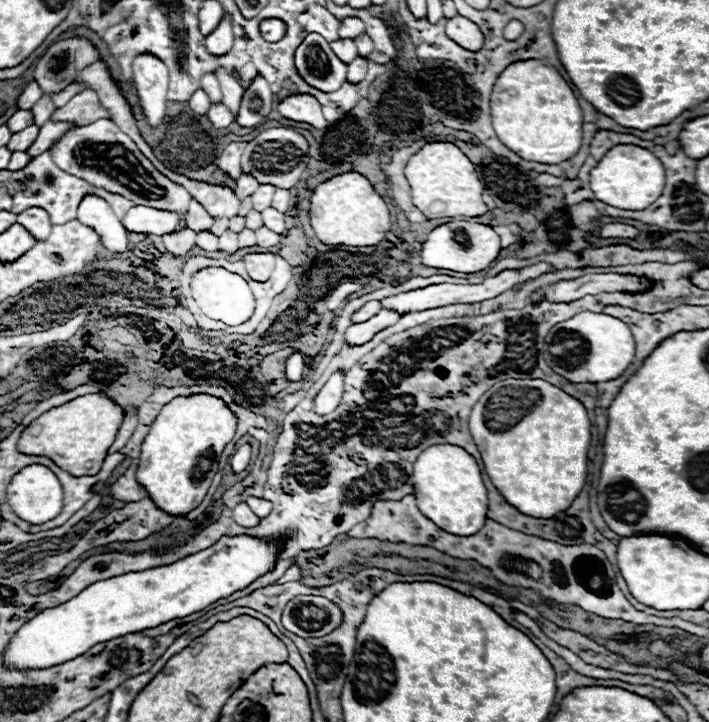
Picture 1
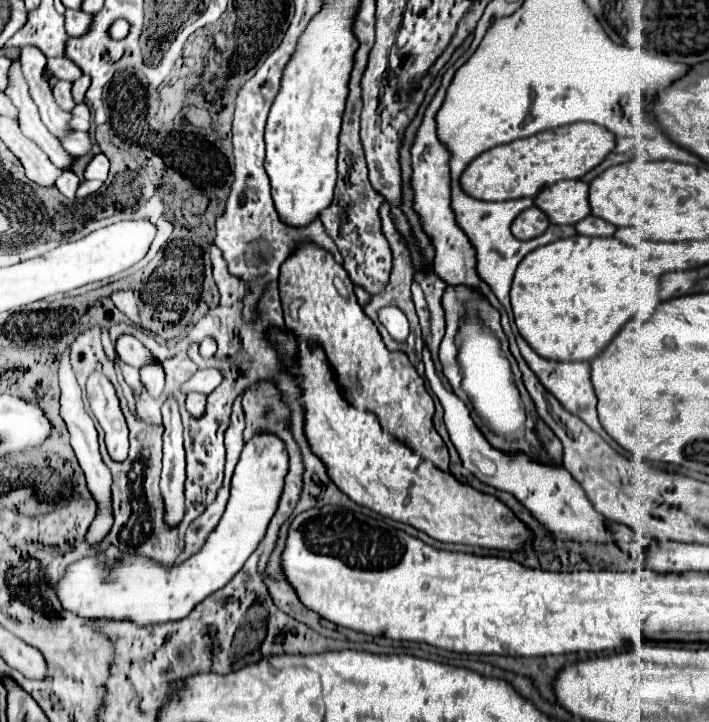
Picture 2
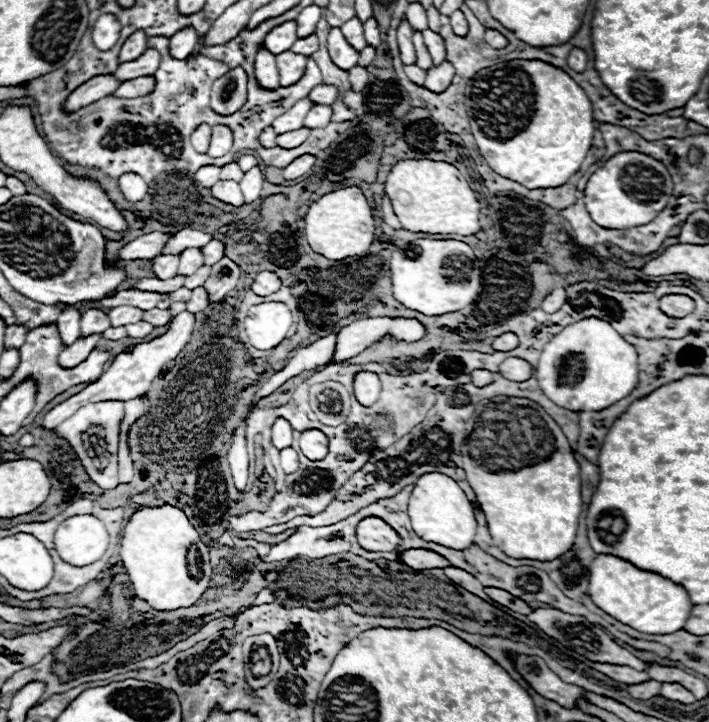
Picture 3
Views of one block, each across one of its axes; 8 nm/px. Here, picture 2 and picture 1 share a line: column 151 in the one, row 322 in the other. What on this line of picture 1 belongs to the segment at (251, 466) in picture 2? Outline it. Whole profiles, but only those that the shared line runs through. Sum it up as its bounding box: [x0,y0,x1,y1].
[544,312,636,382]

